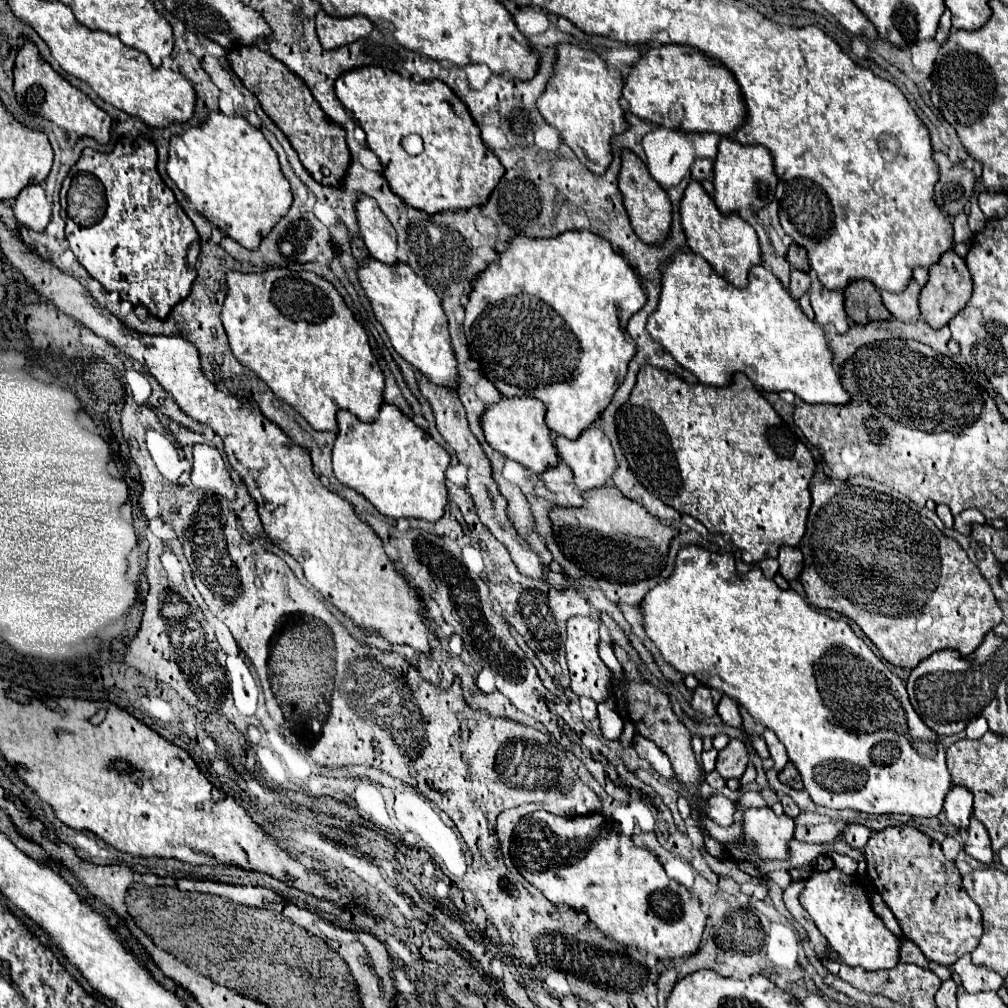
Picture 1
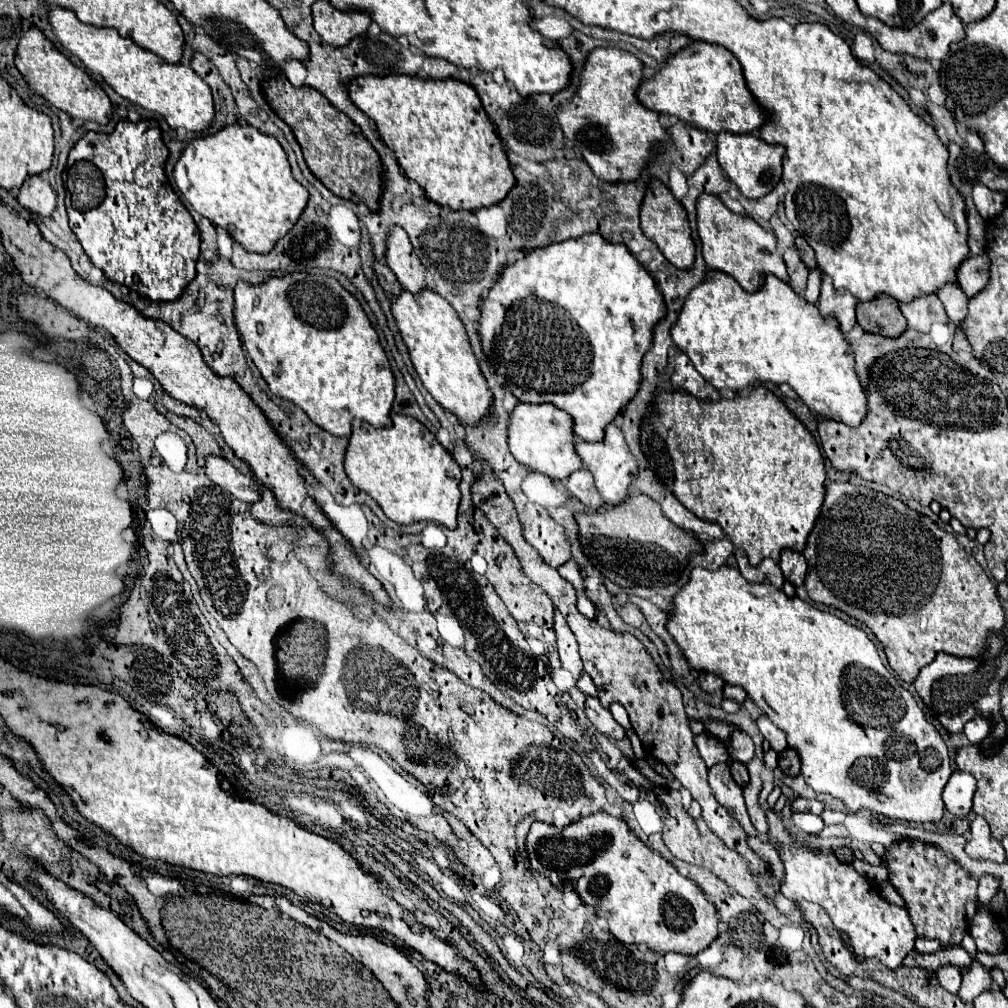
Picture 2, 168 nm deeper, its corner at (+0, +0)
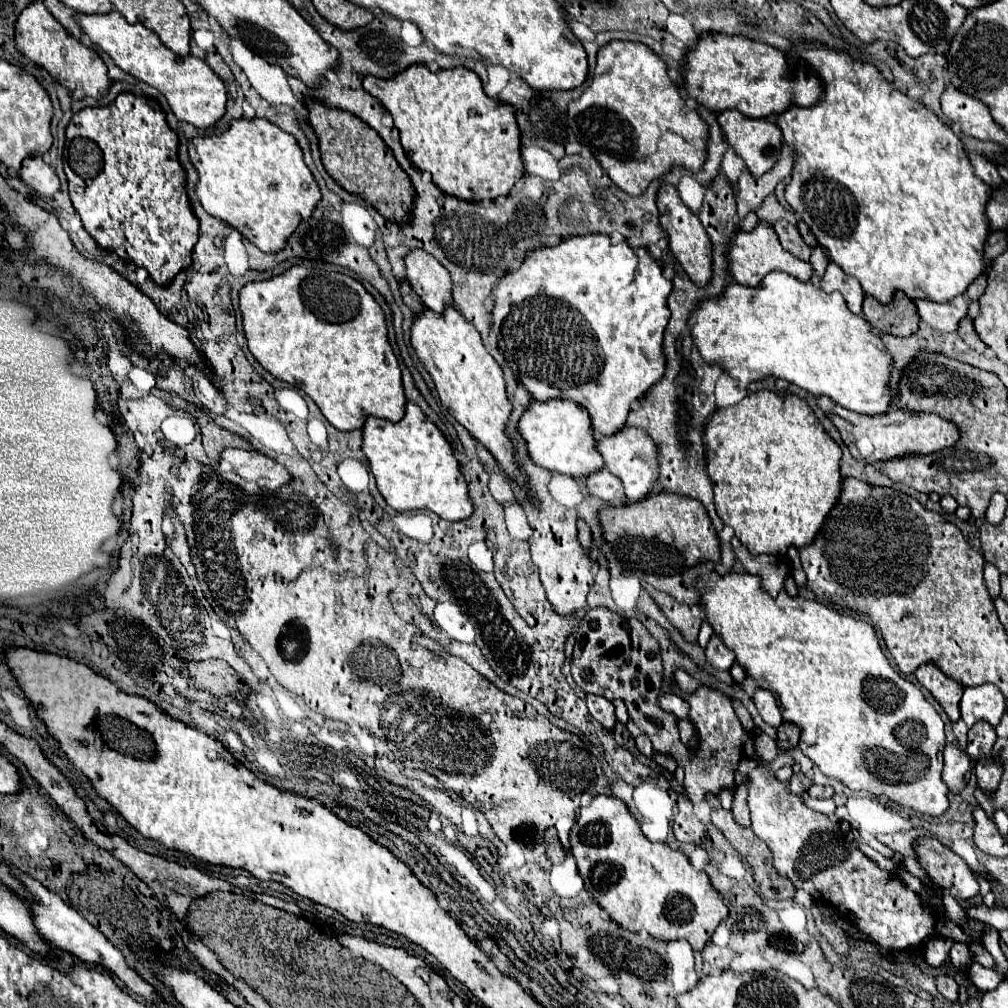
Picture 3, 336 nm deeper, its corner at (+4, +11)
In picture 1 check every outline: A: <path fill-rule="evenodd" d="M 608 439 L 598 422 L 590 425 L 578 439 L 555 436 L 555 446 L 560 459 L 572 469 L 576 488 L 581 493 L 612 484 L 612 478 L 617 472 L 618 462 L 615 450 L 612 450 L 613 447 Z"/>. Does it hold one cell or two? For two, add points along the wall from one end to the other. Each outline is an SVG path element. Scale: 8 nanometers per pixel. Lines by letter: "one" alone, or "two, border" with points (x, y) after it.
A: one

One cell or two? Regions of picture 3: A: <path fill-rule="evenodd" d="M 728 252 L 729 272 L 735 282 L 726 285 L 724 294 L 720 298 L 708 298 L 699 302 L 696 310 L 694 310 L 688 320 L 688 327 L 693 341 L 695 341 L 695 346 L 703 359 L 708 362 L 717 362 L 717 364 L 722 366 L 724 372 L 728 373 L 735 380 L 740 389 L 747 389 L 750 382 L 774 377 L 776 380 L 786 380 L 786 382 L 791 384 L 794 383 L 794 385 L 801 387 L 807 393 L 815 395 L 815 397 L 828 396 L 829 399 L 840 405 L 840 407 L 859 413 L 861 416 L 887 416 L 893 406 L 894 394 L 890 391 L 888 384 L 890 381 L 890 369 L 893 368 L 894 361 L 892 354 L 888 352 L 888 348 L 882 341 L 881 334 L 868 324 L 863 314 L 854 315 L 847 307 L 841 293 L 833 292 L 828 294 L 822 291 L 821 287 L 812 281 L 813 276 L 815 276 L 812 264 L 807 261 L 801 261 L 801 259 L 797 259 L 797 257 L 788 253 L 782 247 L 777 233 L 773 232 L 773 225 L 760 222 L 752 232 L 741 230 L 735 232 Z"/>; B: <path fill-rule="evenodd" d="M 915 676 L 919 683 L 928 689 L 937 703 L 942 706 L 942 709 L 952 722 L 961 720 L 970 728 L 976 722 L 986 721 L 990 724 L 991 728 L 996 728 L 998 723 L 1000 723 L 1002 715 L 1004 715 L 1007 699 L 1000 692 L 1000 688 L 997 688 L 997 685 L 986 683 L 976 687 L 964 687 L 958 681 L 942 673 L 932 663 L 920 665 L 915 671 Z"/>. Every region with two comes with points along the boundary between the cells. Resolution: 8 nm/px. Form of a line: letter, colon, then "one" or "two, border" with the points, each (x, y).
A: two, border (811, 281), (802, 281), (783, 270), (771, 270), (755, 286), (746, 286), (735, 282)
B: two, border (964, 687), (959, 701), (961, 719)

